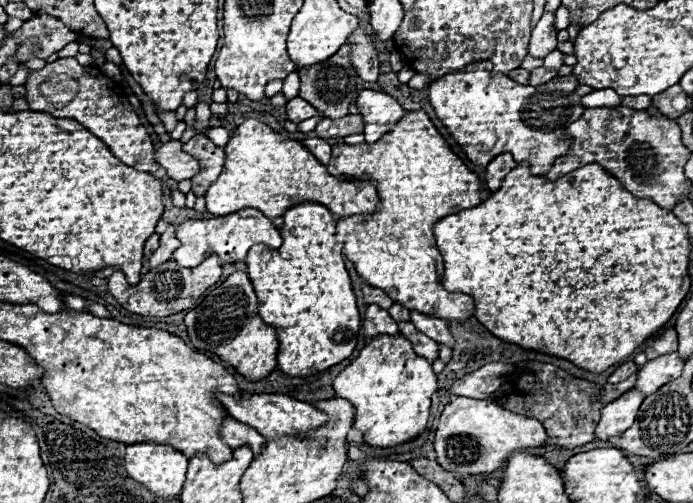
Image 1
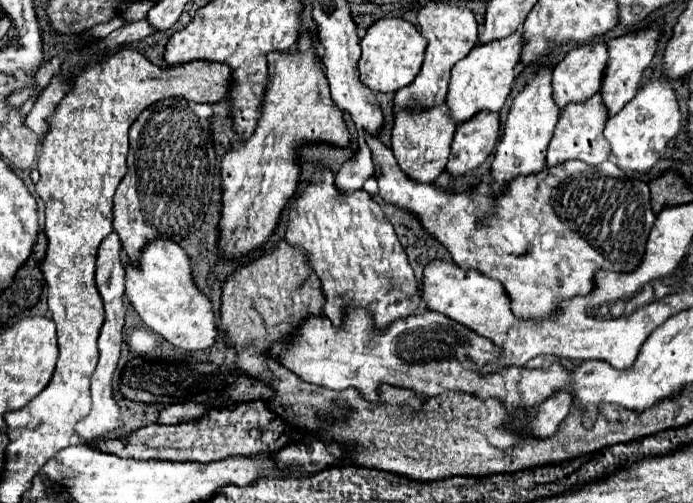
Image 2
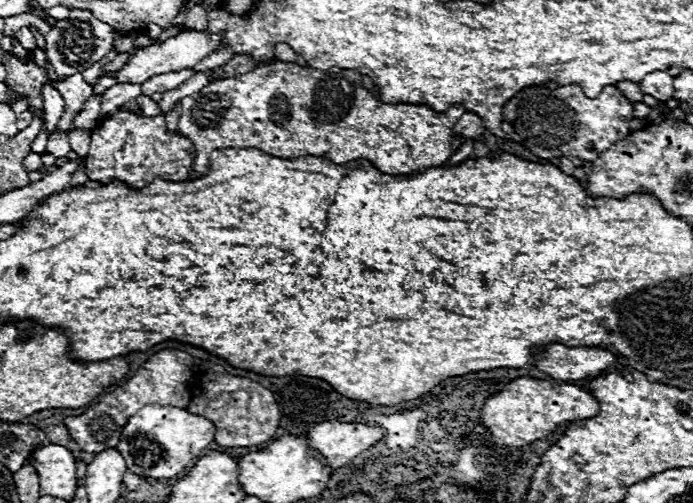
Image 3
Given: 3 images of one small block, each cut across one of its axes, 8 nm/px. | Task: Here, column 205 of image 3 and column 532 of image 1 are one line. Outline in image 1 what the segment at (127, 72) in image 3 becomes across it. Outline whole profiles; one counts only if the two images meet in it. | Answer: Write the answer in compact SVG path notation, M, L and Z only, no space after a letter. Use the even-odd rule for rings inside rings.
M544 12L540 22L534 26L530 42L528 42L528 54L532 58L546 58L550 52L556 50L556 34L558 30L554 28L554 14Z

